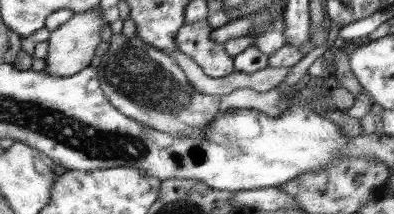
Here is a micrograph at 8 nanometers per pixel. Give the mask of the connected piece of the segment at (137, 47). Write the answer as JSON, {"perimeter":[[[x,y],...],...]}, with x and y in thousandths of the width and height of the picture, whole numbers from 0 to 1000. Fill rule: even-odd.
{"perimeter":[[[312,154],[284,164],[277,206],[277,229],[259,257],[256,299],[244,313],[244,327],[264,444],[322,551],[434,636],[492,645],[508,607],[528,598],[558,537],[558,449],[505,430],[475,374],[470,336],[444,294],[444,280],[424,262],[414,229],[368,206],[350,168],[322,182]]]}

